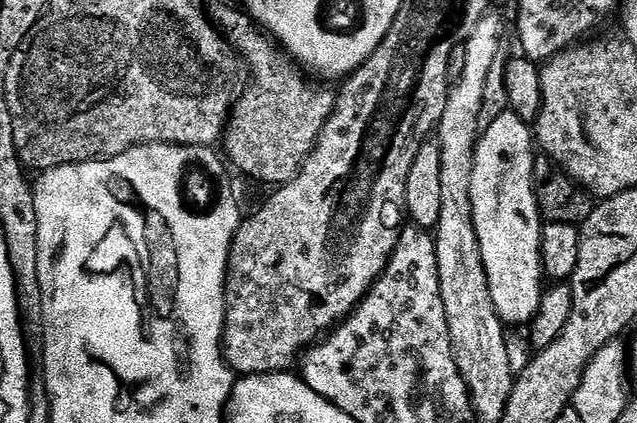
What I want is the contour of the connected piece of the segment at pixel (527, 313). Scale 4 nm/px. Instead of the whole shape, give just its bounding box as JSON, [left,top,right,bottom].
[472,110,544,324]

